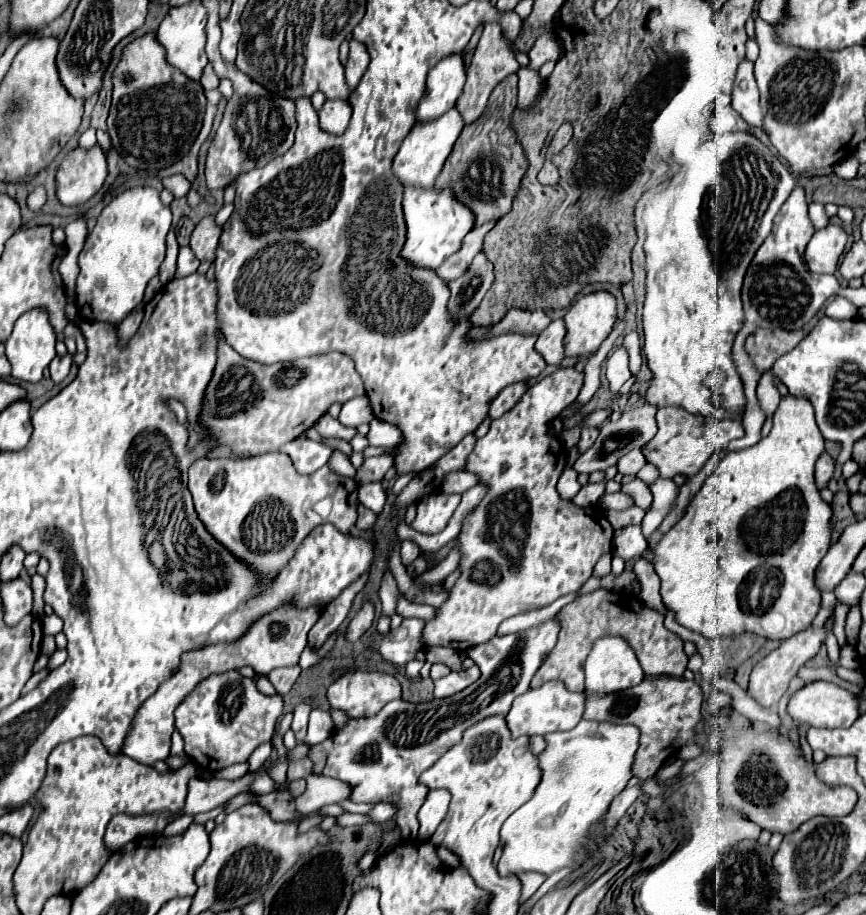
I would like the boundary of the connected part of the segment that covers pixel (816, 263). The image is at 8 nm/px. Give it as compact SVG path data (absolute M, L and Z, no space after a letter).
M838 224L816 230L806 246L804 262L816 274L834 274L846 246L846 232Z

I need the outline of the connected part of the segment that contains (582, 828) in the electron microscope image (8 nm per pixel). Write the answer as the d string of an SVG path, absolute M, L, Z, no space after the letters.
M580 720L572 730L564 732L550 732L546 734L546 750L538 756L542 768L542 782L536 788L532 800L520 806L510 818L504 822L500 830L500 842L504 846L504 854L498 862L498 872L518 874L526 870L536 870L544 874L552 874L562 866L570 866L574 862L576 850L586 844L588 828L602 820L610 802L620 794L630 776L630 766L634 760L634 752L638 750L638 728L630 724L610 724L610 722L596 722L596 720Z

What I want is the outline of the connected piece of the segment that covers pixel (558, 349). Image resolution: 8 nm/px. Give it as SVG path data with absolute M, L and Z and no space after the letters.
M554 320L544 332L538 334L536 350L546 360L546 364L560 364L564 358L564 320Z

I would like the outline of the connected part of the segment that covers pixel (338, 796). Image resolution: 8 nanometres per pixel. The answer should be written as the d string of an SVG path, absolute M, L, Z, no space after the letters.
M306 776L304 780L306 780L306 792L296 798L296 810L302 814L316 812L326 804L342 802L350 794L350 786L334 778Z

